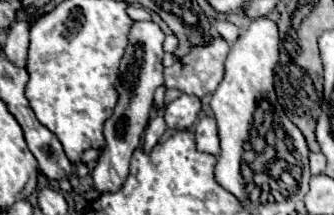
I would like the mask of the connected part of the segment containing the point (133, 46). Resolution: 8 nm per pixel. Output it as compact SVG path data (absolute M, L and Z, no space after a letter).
M139 21L131 29L129 47L121 59L119 85L115 85L119 101L109 121L105 121L105 147L99 149L99 159L95 163L95 169L91 171L93 189L97 193L115 193L117 189L121 189L125 177L129 175L131 155L141 145L141 135L147 127L149 113L153 109L153 93L159 85L163 85L163 39L165 35L157 23Z

